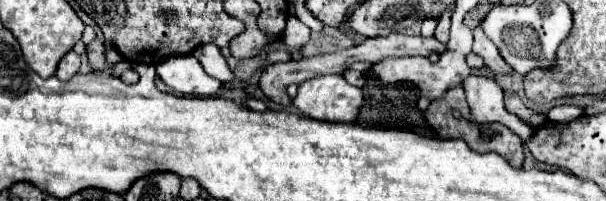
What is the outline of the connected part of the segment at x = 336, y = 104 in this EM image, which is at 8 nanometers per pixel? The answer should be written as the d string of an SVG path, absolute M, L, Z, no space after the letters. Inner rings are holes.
M322 75L304 81L292 103L310 119L352 123L362 101L362 89L346 83L342 75Z

